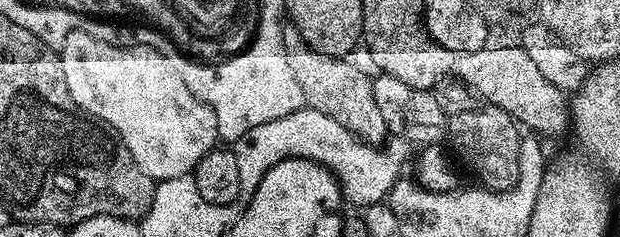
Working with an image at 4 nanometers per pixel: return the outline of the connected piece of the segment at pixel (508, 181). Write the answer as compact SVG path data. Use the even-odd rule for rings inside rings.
M450 80L437 87L438 103L444 115L444 130L458 158L474 173L479 187L488 190L507 190L520 176L522 139L520 127L504 108L479 100L467 87Z

